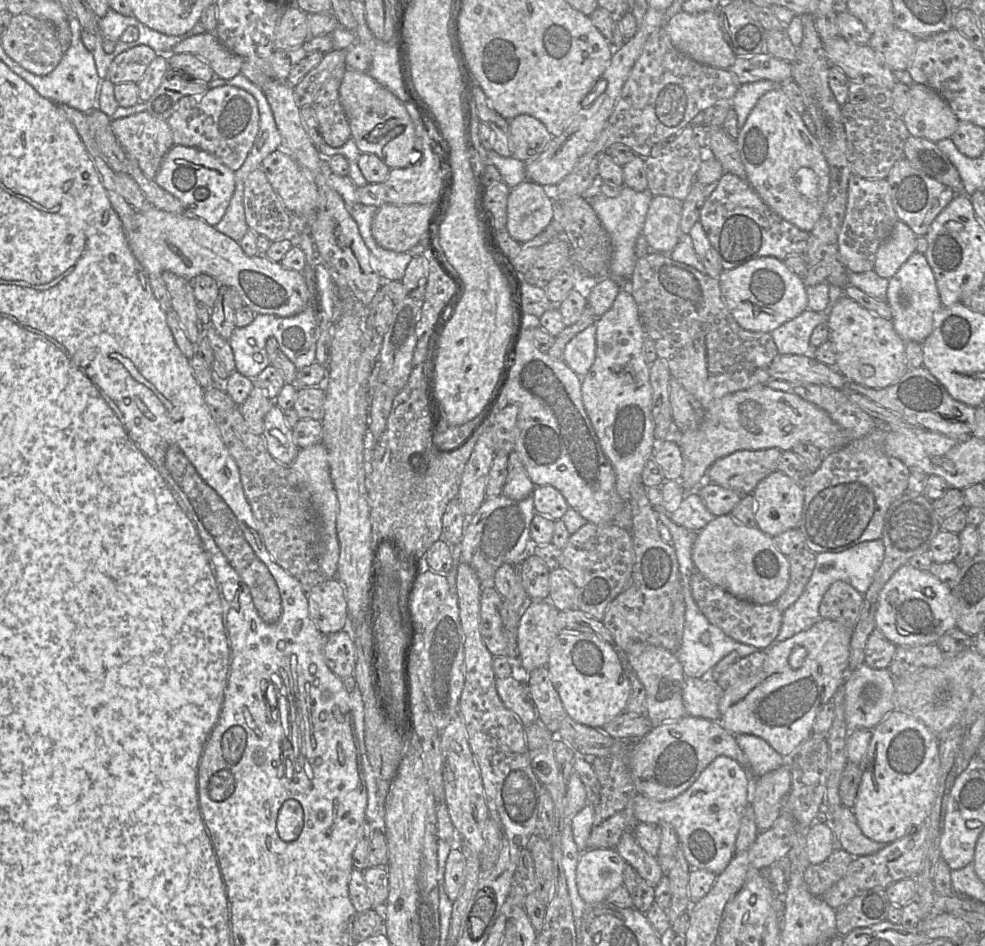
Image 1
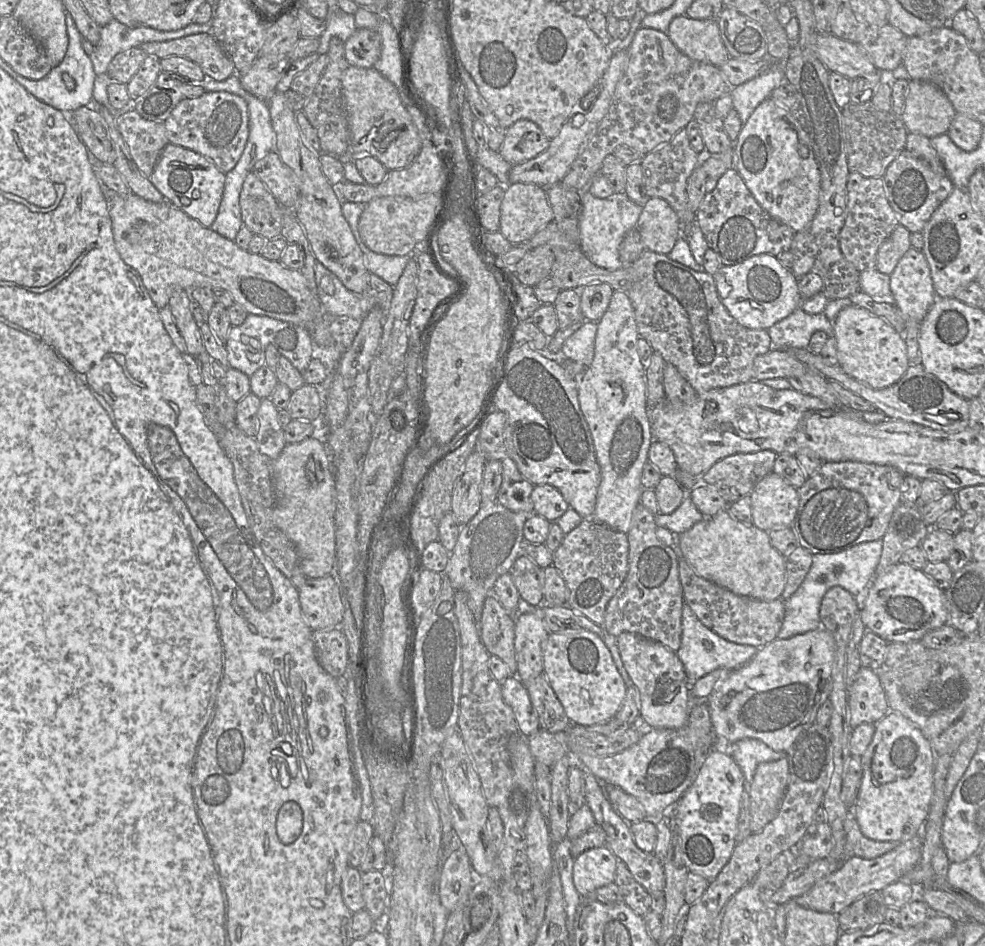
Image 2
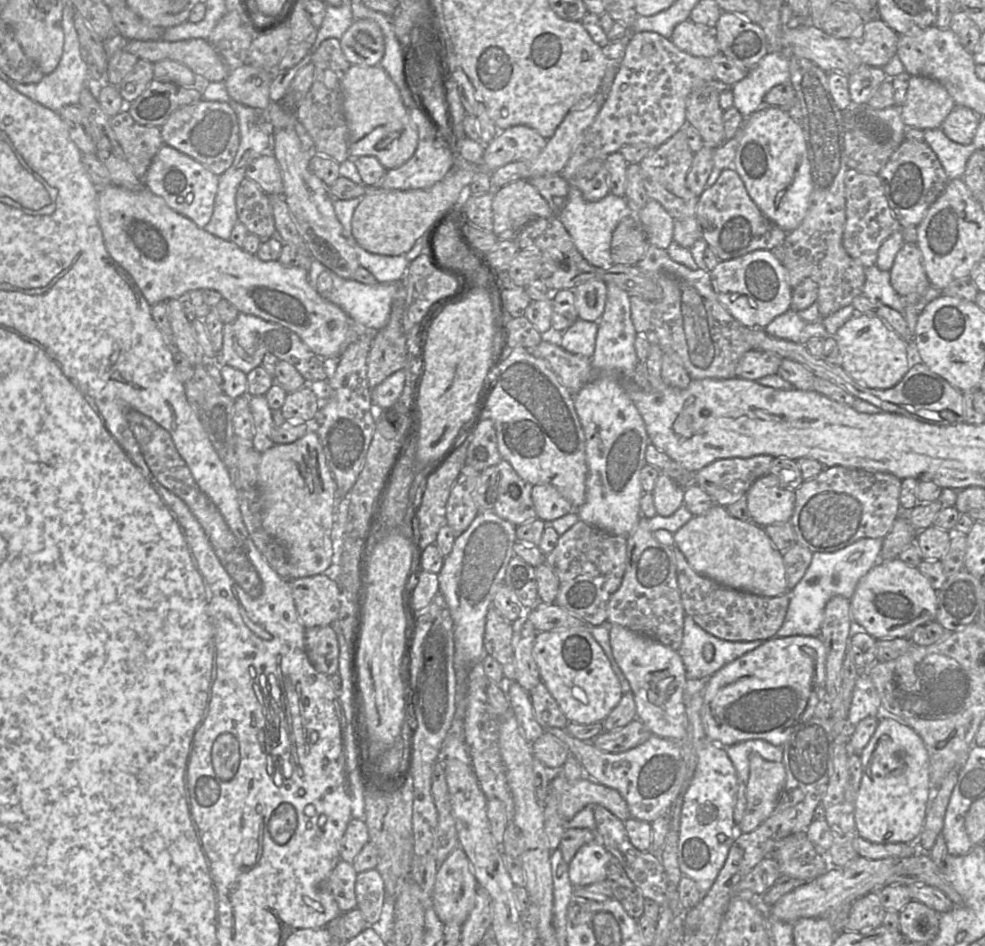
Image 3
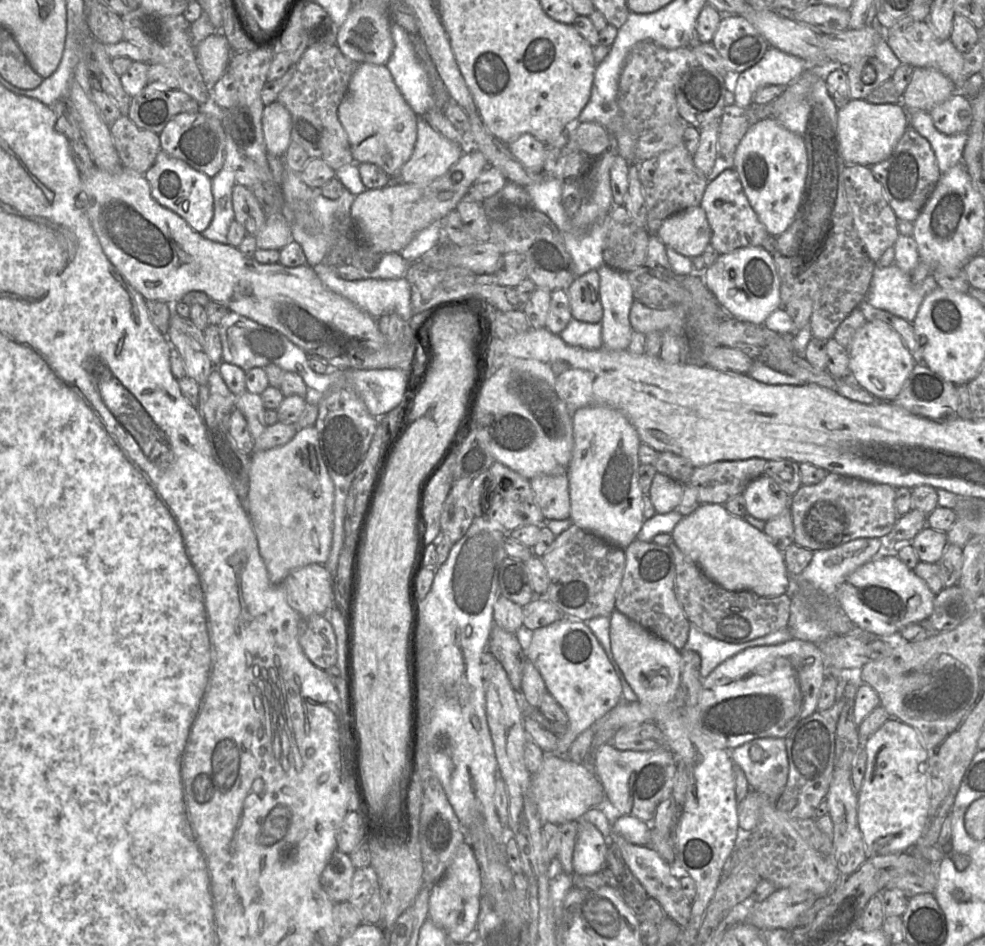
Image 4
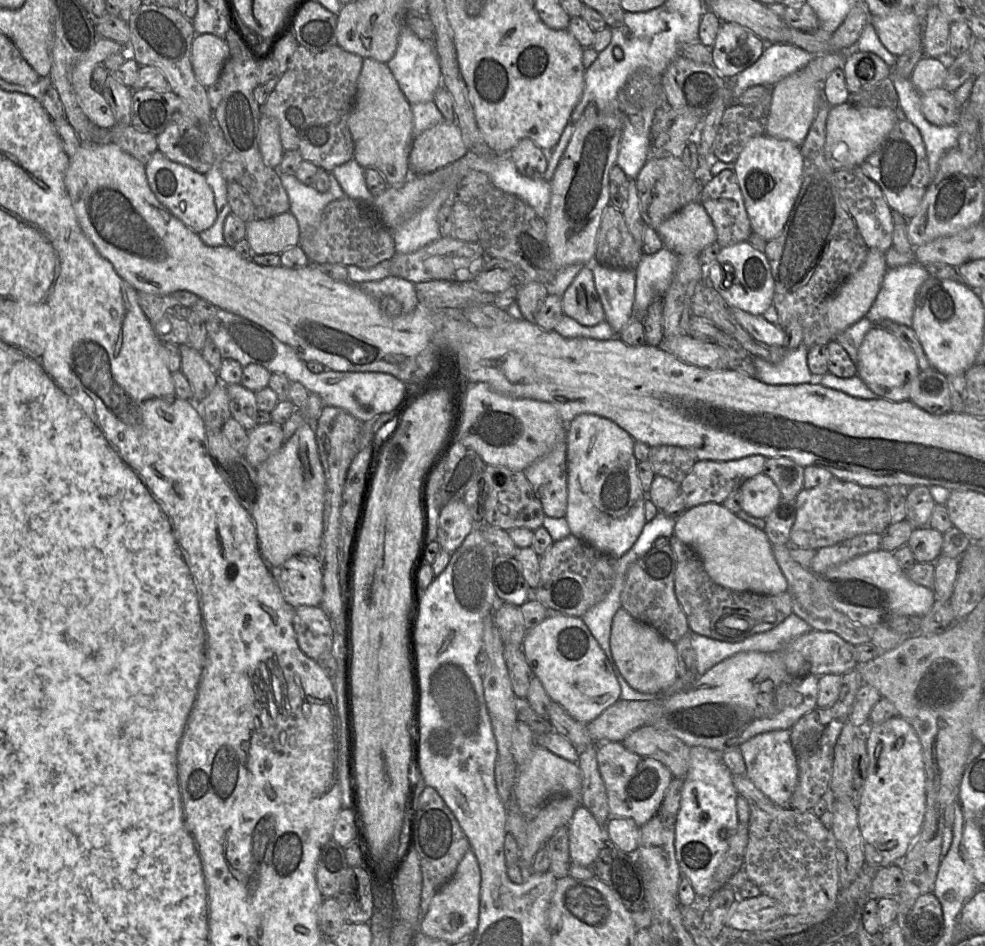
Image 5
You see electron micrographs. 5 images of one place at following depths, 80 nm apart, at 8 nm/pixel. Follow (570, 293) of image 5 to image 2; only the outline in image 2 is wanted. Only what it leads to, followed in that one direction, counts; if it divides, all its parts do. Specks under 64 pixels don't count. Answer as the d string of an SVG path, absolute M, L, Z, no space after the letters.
M592 283L579 290L584 319L599 321L606 312L614 289L608 283Z

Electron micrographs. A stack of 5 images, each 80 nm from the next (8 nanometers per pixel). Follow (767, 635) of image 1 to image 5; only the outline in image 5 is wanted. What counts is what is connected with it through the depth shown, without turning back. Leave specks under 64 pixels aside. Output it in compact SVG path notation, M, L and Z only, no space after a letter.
M675 535L670 537L669 545L676 557L675 594L686 615L690 632L737 643L773 629L793 613L792 600L787 591L778 595L764 595L729 590L711 580L692 547Z

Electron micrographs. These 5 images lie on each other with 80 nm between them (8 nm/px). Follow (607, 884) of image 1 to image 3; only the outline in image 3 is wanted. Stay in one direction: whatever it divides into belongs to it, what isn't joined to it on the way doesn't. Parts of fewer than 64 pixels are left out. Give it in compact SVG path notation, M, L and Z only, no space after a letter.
M599 839L583 845L569 865L573 886L585 886L607 879L607 867L612 858Z

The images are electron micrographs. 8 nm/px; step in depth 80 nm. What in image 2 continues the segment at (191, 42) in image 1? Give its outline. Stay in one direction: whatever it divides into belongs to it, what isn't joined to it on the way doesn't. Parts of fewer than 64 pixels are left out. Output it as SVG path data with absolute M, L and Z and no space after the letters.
M200 33L165 41L146 42L141 46L149 56L159 59L179 56L199 65L207 78L224 81L236 73L231 59L210 33Z

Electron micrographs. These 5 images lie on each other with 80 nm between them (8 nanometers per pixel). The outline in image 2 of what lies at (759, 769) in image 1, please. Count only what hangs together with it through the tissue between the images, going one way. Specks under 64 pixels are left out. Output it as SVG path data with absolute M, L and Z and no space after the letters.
M756 738L740 739L728 744L727 747L717 745L716 749L726 750L736 761L744 776L744 789L748 792L758 764L786 758L785 752L775 751Z

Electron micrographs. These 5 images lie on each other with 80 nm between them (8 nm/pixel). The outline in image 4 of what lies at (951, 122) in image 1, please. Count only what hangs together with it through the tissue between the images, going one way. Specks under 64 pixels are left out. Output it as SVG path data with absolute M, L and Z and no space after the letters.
M916 67L902 96L901 104L907 111L929 112L956 92L949 77L932 67Z

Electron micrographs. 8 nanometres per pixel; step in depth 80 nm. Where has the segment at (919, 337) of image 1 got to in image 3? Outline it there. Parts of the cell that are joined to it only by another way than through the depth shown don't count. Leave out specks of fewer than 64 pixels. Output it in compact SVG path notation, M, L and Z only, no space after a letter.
M905 242L903 244L903 246L901 247L901 249L895 257L894 264L890 270L890 275L892 287L897 292L897 294L904 299L906 306L907 304L916 303L920 299L920 297L925 293L928 287L931 285L924 269L921 250L919 249L916 243Z

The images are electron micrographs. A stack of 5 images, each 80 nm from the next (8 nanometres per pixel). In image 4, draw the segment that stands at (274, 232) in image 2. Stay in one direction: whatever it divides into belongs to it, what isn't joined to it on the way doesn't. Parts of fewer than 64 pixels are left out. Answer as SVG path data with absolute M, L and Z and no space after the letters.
M236 184L232 190L232 203L235 220L245 227L248 234L255 236L267 218L255 195L249 188Z

